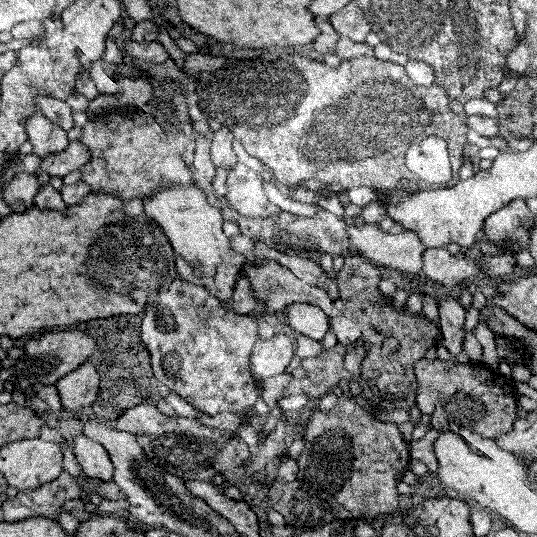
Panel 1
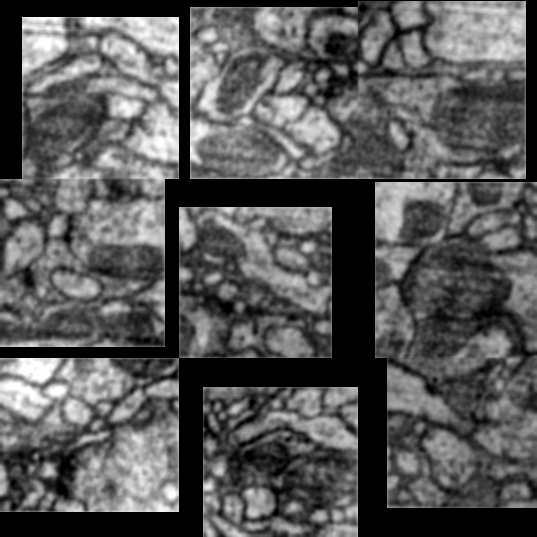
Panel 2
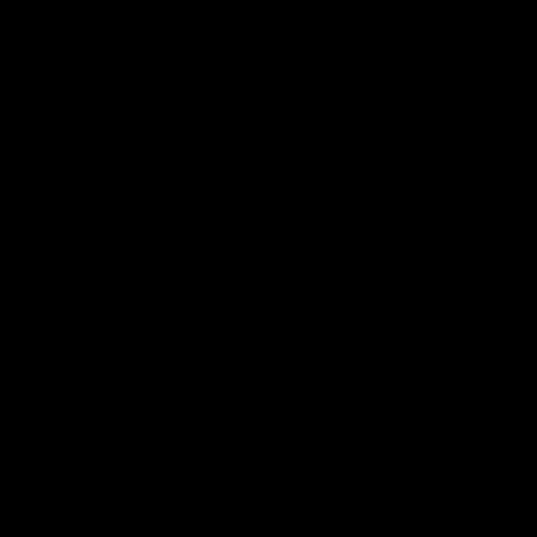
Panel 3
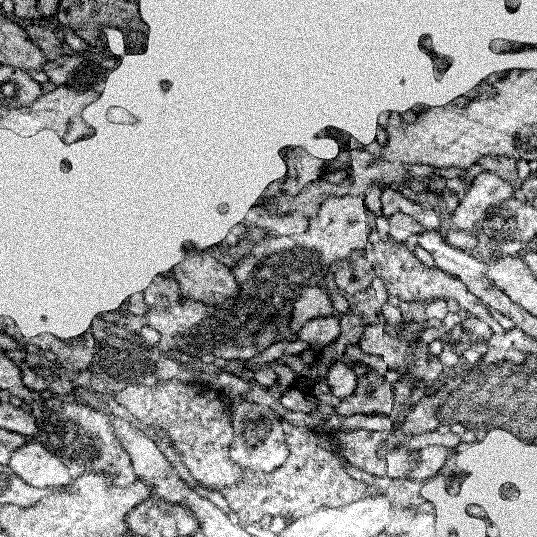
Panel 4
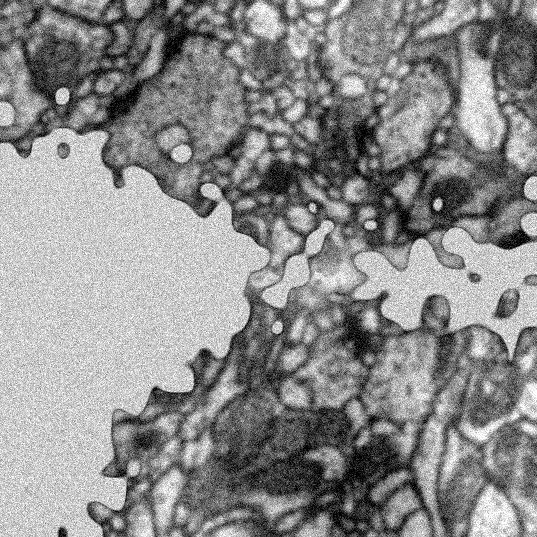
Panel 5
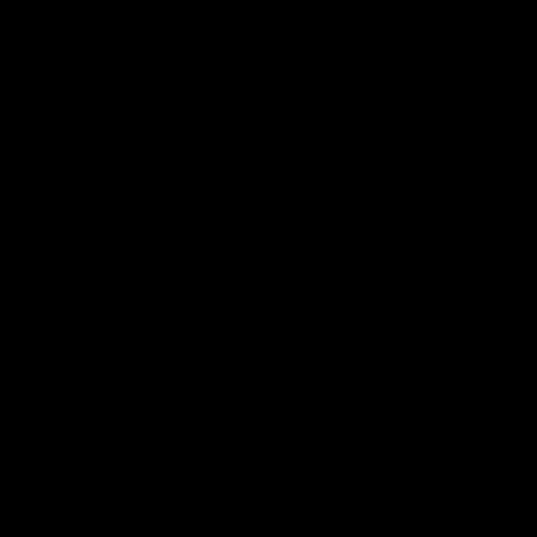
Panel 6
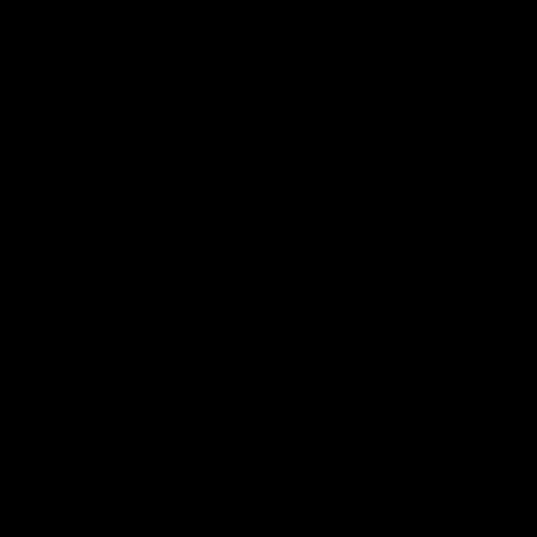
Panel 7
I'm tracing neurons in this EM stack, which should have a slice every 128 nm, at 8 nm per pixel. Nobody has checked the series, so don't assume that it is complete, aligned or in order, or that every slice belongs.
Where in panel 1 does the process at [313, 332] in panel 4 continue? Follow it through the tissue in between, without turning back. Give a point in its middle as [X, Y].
[348, 332]

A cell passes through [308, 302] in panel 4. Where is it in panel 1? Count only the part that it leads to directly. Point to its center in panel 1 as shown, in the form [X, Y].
[307, 320]

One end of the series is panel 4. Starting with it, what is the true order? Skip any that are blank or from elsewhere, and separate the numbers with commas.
4, 5, 2, 1

